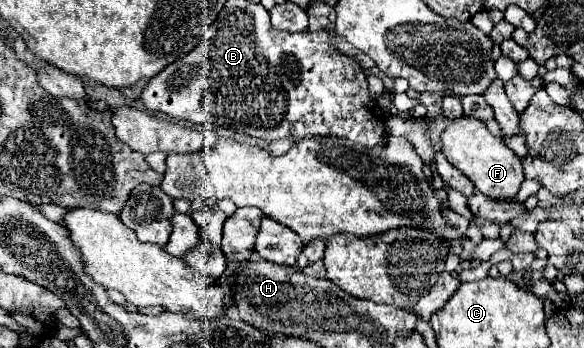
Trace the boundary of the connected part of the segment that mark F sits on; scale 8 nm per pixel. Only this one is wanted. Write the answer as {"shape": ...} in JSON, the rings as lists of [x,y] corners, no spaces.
{"shape":[[[467,115],[451,119],[449,127],[441,135],[441,153],[449,163],[461,169],[483,195],[493,199],[515,197],[521,181],[525,179],[521,159],[517,159],[517,155],[505,145],[505,141],[491,135],[483,121],[471,119]]]}

